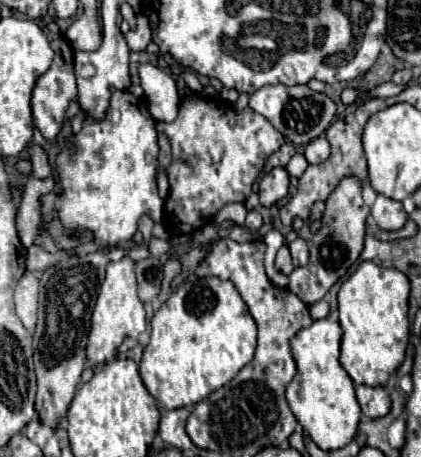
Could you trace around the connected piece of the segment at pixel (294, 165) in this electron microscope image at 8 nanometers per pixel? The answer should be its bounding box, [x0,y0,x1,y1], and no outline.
[286,153,308,177]

